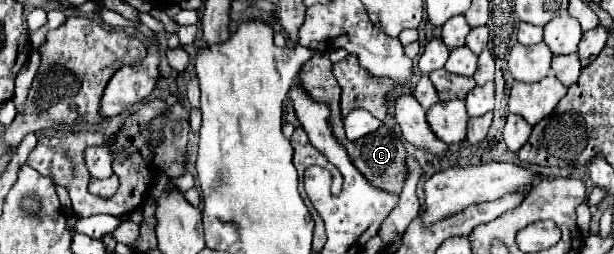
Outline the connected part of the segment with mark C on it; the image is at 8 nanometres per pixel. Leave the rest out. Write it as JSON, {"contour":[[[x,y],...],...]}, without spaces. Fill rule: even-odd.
{"contour":[[[380,125],[376,131],[360,137],[358,141],[342,141],[348,149],[350,161],[362,171],[362,175],[366,175],[366,179],[370,179],[370,183],[374,183],[376,187],[382,187],[384,191],[394,191],[400,193],[406,181],[406,149],[402,143],[402,133],[398,129],[388,129],[386,125]]]}

